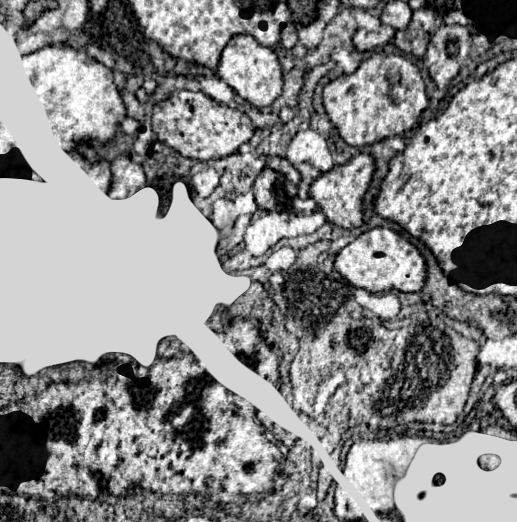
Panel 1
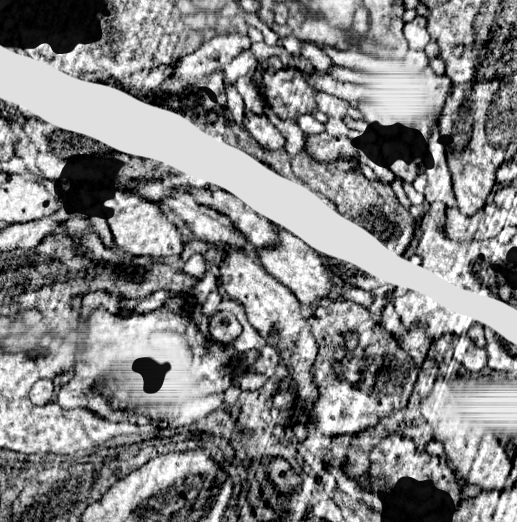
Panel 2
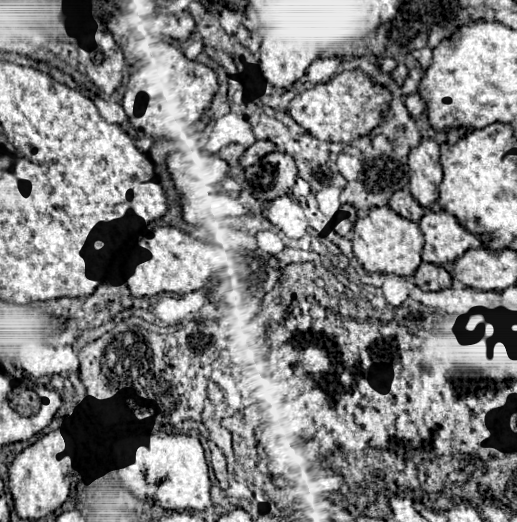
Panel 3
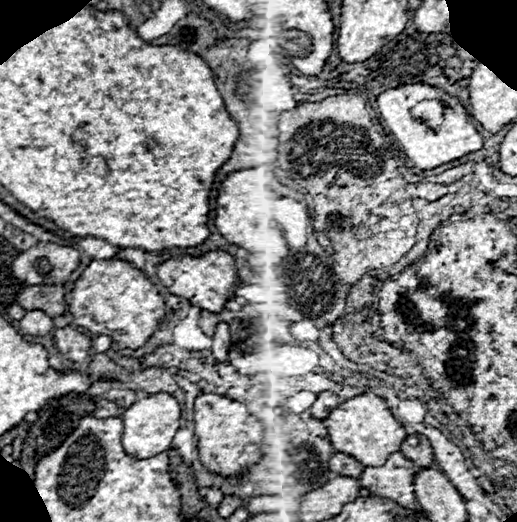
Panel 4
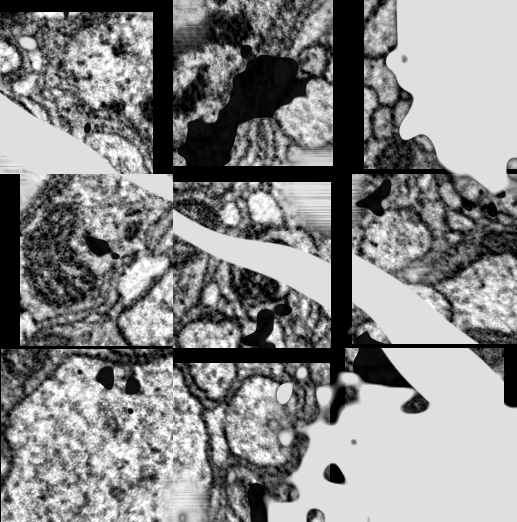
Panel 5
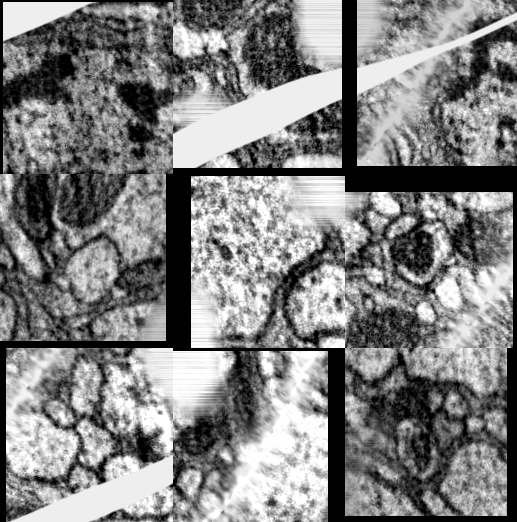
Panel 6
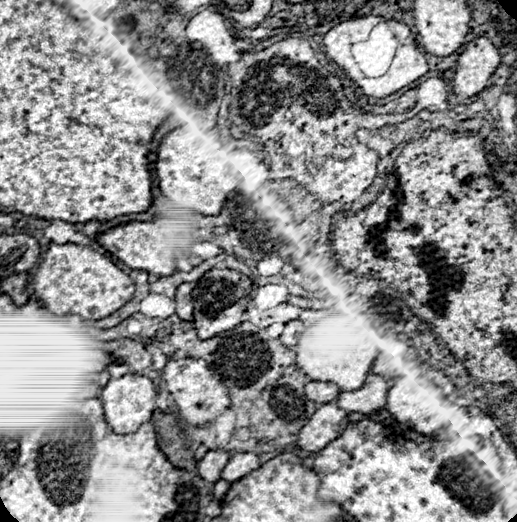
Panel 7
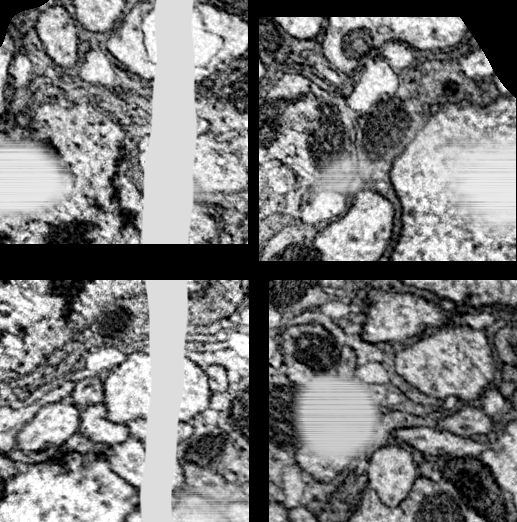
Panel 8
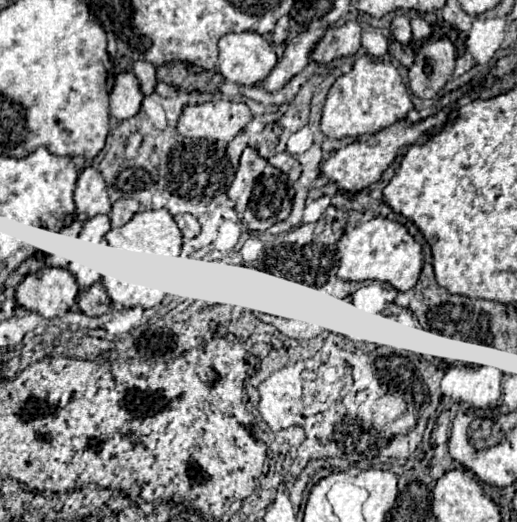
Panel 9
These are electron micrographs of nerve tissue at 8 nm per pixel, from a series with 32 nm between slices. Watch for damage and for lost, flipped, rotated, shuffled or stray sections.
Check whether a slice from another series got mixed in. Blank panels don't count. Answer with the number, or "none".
2

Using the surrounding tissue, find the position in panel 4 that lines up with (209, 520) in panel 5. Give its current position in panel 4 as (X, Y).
(33, 217)

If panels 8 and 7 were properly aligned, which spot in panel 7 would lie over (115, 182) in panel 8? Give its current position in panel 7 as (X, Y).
(395, 200)

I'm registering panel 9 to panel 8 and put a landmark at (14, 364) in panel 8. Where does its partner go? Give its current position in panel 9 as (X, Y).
(46, 372)

